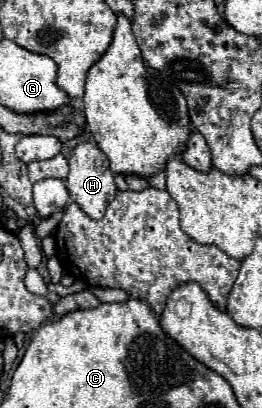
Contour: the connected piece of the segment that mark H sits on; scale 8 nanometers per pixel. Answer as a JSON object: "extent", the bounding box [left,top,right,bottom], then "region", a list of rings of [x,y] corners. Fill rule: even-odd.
{"extent":[66,142,116,220],"region":[[[82,142],[74,148],[70,156],[70,174],[66,178],[66,186],[72,200],[84,210],[86,216],[94,220],[100,220],[104,216],[106,206],[110,204],[112,196],[116,196],[116,184],[114,184],[114,174],[108,168],[108,158],[96,144]]]}

